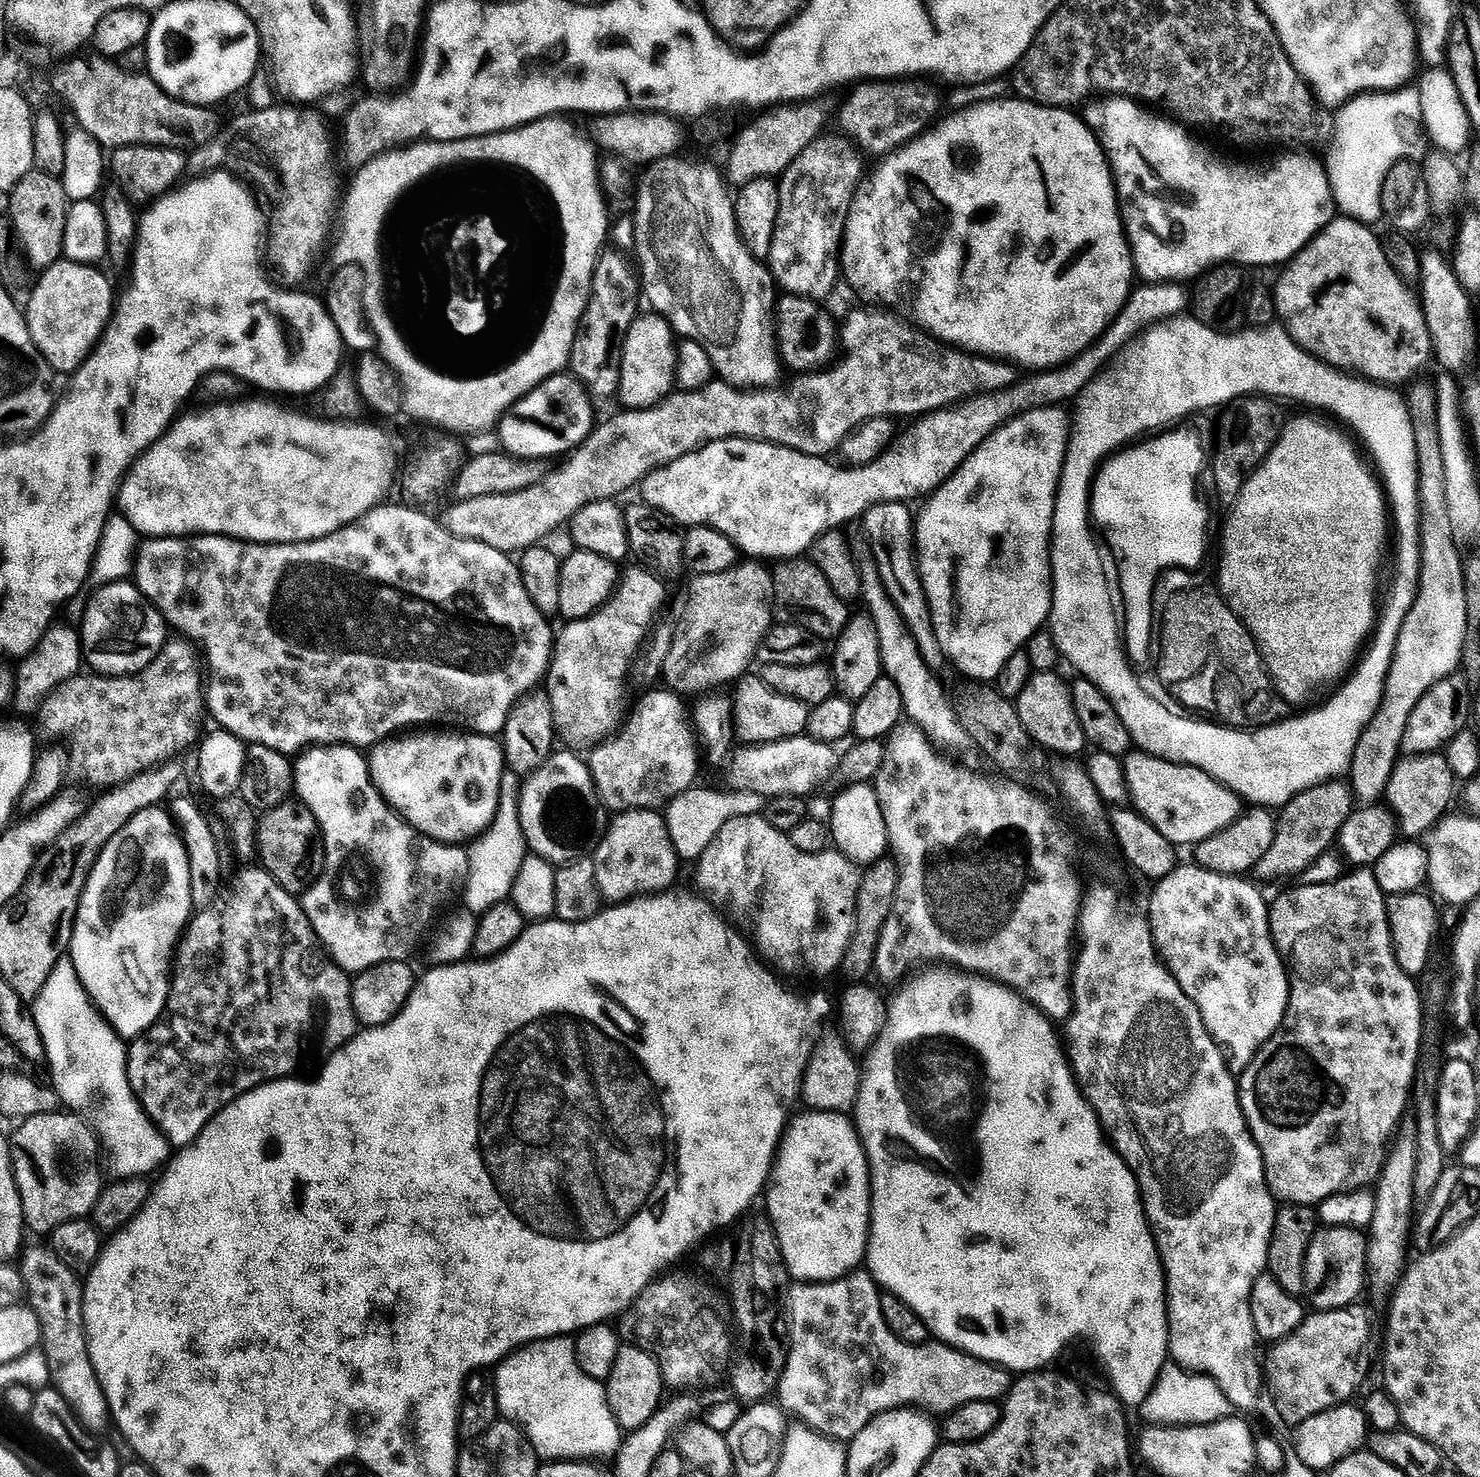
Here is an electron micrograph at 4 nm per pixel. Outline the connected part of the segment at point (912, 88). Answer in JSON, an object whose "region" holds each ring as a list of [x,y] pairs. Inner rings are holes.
{"region":[[[916,78],[857,83],[849,91],[853,92],[842,108],[841,119],[852,123],[850,136],[862,138],[860,144],[870,155],[883,158],[911,144],[933,123],[932,118],[940,106],[940,96],[928,84],[931,83]]]}

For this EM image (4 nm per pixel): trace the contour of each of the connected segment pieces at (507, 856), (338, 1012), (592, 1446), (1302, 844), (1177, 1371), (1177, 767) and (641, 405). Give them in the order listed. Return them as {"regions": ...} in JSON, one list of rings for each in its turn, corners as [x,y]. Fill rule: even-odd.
{"regions":[[[[512,770],[505,771],[500,783],[500,801],[496,816],[492,819],[491,826],[471,845],[468,887],[465,889],[462,900],[463,903],[468,903],[465,904],[467,911],[473,914],[482,914],[494,906],[505,903],[512,895],[512,887],[518,878],[518,870],[522,870],[526,845],[525,828],[519,816],[522,796],[520,791],[516,793],[519,788],[519,778],[512,773]]],[[[340,975],[335,978],[339,983],[332,992],[332,1008],[324,1008],[324,1012],[270,1011],[270,1016],[280,1014],[280,1024],[284,1024],[284,1028],[306,1024],[303,1038],[300,1032],[292,1032],[292,1036],[288,1036],[288,1032],[272,1032],[272,1028],[268,1028],[268,1032],[260,1032],[260,1024],[256,1024],[256,1032],[244,1032],[244,1040],[224,1036],[224,1044],[220,1044],[220,1040],[216,1040],[216,1044],[180,1044],[184,1052],[168,1048],[168,1056],[164,1056],[164,1052],[156,1052],[156,1056],[152,1056],[152,1048],[144,1046],[146,1034],[131,1041],[127,1068],[132,1093],[173,1149],[191,1146],[204,1133],[206,1125],[228,1104],[249,1091],[250,1086],[259,1086],[295,1073],[292,1071],[300,1064],[303,1048],[312,1047],[316,1052],[331,1054],[352,1041],[358,1032],[352,1005],[352,985],[341,982]],[[224,1080],[233,1080],[237,1089],[224,1085]]],[[[571,1335],[552,1336],[548,1340],[534,1340],[531,1344],[523,1345],[516,1349],[515,1352],[504,1357],[495,1369],[496,1380],[494,1379],[494,1387],[496,1390],[496,1401],[500,1403],[501,1413],[507,1419],[515,1422],[522,1429],[532,1447],[536,1449],[537,1457],[543,1458],[545,1461],[554,1460],[578,1460],[583,1461],[585,1458],[596,1458],[600,1454],[611,1455],[619,1448],[622,1439],[622,1429],[620,1423],[614,1418],[614,1414],[608,1405],[608,1394],[605,1385],[601,1381],[590,1378],[580,1369],[580,1364],[576,1360],[576,1342]]],[[[1333,778],[1323,784],[1316,784],[1316,792],[1308,788],[1305,790],[1308,796],[1303,796],[1300,792],[1289,804],[1283,805],[1281,812],[1284,813],[1279,813],[1278,816],[1274,846],[1270,846],[1270,850],[1266,850],[1263,858],[1256,863],[1254,876],[1257,881],[1284,880],[1287,876],[1296,876],[1299,872],[1306,871],[1331,844],[1333,847],[1343,824],[1353,812],[1354,804],[1352,788],[1347,783],[1339,784],[1340,782]]],[[[1175,1362],[1165,1364],[1152,1388],[1150,1395],[1142,1405],[1144,1416],[1156,1426],[1187,1426],[1190,1424],[1213,1424],[1219,1420],[1229,1419],[1234,1409],[1230,1398],[1222,1394],[1218,1382],[1209,1376],[1193,1374],[1187,1368]]],[[[1139,750],[1125,755],[1122,763],[1131,807],[1145,816],[1150,826],[1154,826],[1154,830],[1171,844],[1198,845],[1223,828],[1229,828],[1242,815],[1241,797],[1200,768],[1150,756]]],[[[659,314],[637,315],[630,326],[622,354],[620,390],[618,400],[625,409],[647,409],[662,403],[677,387],[676,361],[678,359],[678,336]]]]}

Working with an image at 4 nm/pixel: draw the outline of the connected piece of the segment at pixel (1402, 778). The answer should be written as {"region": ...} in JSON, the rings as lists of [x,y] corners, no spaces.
{"region":[[[1437,753],[1408,754],[1401,757],[1389,778],[1385,790],[1385,801],[1388,800],[1396,816],[1399,833],[1407,839],[1414,840],[1424,832],[1429,832],[1442,820],[1449,811],[1449,804],[1454,794],[1456,777],[1448,765],[1445,755]]]}

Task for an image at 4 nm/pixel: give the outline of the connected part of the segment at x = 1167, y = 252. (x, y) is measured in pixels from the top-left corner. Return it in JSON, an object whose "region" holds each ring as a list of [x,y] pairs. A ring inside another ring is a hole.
{"region":[[[1104,98],[1099,102],[1089,103],[1084,110],[1083,119],[1100,139],[1100,144],[1108,156],[1108,162],[1112,165],[1125,232],[1142,232],[1142,214],[1146,212],[1146,194],[1150,194],[1148,190],[1154,188],[1152,184],[1156,184],[1154,180],[1150,180],[1148,182],[1150,186],[1146,188],[1146,182],[1142,184],[1142,180],[1156,176],[1156,172],[1170,186],[1186,188],[1188,200],[1192,198],[1192,212],[1188,212],[1192,214],[1192,222],[1182,224],[1178,228],[1178,230],[1184,230],[1184,234],[1170,232],[1164,236],[1154,236],[1156,232],[1146,232],[1146,236],[1140,236],[1140,250],[1132,248],[1132,263],[1141,281],[1182,282],[1190,276],[1198,275],[1199,277],[1201,273],[1213,266],[1224,266],[1229,262],[1236,266],[1287,265],[1288,261],[1297,256],[1317,232],[1326,227],[1337,215],[1338,209],[1335,200],[1332,199],[1332,187],[1328,181],[1328,169],[1323,163],[1318,164],[1311,160],[1308,157],[1311,155],[1284,154],[1277,164],[1272,164],[1269,168],[1247,168],[1244,164],[1227,164],[1226,161],[1219,160],[1214,153],[1207,152],[1202,145],[1192,144],[1191,138],[1188,137],[1191,135],[1181,125],[1155,111],[1145,110],[1137,101],[1127,98]],[[1136,188],[1142,198],[1140,200],[1142,206],[1134,206]]]}

